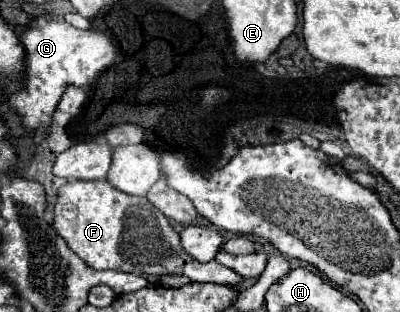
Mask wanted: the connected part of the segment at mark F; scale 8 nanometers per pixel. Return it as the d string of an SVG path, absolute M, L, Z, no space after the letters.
M70 181L58 189L58 201L54 207L54 229L66 241L66 245L92 269L114 269L126 273L144 273L144 275L186 275L196 283L220 283L236 287L244 279L238 277L232 269L218 265L218 261L198 263L188 257L180 247L180 237L170 225L170 221L154 207L146 197L130 197L114 189L108 181Z

